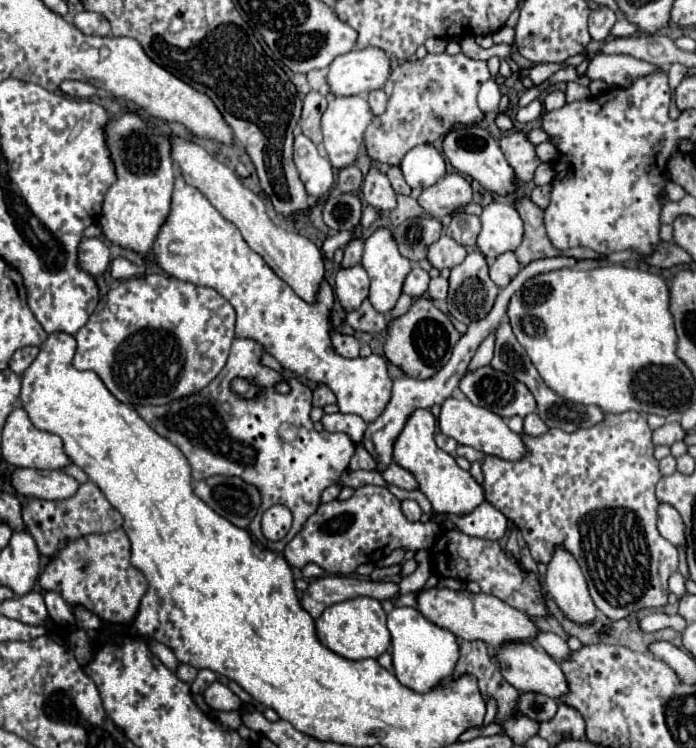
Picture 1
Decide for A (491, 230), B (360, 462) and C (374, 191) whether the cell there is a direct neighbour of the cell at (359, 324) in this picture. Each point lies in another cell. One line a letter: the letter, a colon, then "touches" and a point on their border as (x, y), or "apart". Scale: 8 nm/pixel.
A: apart
B: apart
C: apart

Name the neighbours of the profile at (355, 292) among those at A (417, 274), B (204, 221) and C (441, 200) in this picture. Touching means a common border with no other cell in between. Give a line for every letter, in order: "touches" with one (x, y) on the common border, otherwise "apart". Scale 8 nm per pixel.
A: apart
B: touches (332, 290)
C: apart

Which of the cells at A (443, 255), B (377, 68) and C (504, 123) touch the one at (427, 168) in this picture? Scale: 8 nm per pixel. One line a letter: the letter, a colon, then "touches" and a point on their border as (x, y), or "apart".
A: apart
B: apart
C: apart

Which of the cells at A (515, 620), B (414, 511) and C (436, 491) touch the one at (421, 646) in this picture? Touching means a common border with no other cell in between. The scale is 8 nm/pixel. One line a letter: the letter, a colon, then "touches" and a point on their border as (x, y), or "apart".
A: touches (437, 624)
B: apart
C: apart

